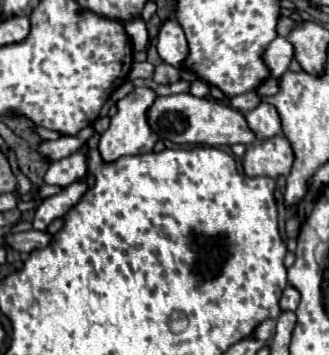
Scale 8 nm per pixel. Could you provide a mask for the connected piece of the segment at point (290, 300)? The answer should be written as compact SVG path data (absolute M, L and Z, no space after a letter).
M287 285L287 289L283 291L283 297L281 297L281 303L279 303L279 305L281 305L283 311L287 311L287 309L295 311L297 305L299 305L299 301L301 301L301 293L299 293L295 287Z

